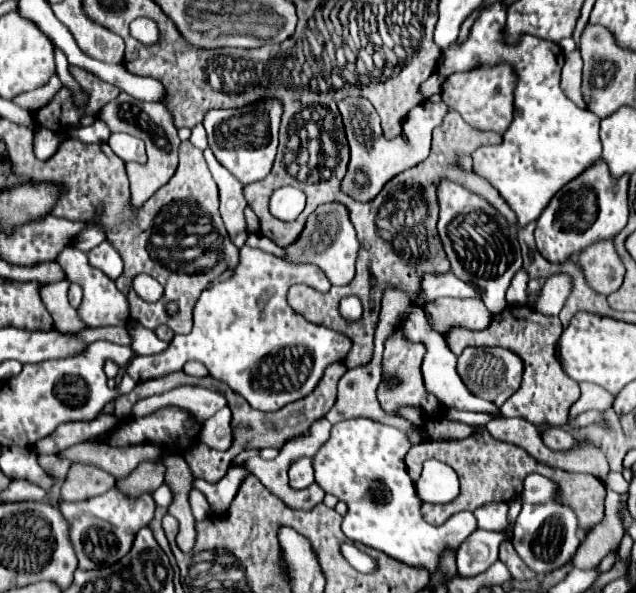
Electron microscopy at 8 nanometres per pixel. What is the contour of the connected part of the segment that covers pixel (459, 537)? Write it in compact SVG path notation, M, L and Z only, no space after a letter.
M351 419L333 425L331 439L313 457L313 469L315 481L323 491L333 493L339 501L349 505L343 519L343 533L351 541L383 551L411 567L427 569L429 577L433 577L439 571L443 553L457 551L477 529L477 521L471 511L455 513L443 525L431 525L423 519L423 501L405 467L405 453L411 445L407 431L371 419Z

